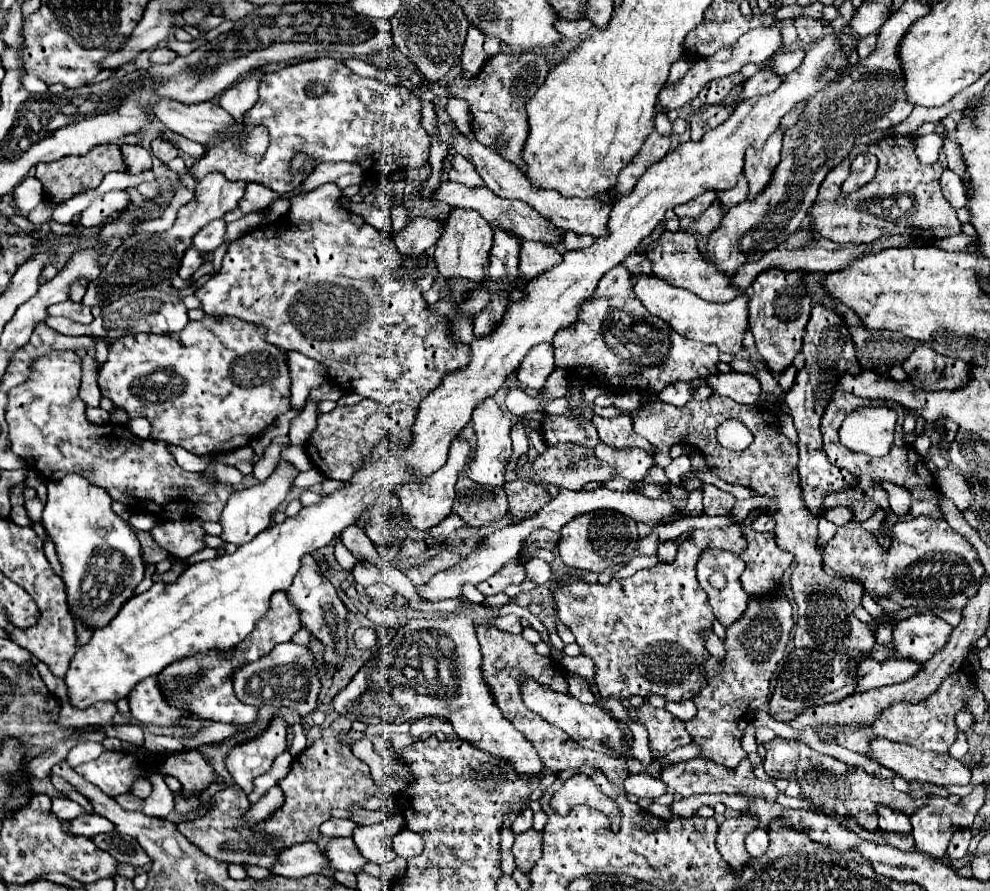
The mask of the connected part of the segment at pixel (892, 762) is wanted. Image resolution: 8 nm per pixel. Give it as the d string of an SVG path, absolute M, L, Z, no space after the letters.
M876 737L874 741L870 741L870 753L866 753L868 759L880 763L882 767L890 769L892 773L900 775L902 779L908 781L928 781L934 785L942 785L942 787L950 787L950 785L972 785L972 771L968 765L964 765L962 761L950 757L950 753L930 753L930 751L920 751L914 749L906 743L894 743L894 741L886 741L884 737Z

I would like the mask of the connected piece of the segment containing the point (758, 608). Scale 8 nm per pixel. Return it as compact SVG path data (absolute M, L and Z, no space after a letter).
M780 583L774 597L752 599L744 617L726 629L726 659L724 663L718 663L714 657L706 661L704 671L708 677L708 687L696 693L694 703L698 713L694 719L686 721L686 729L694 737L694 743L702 747L702 757L730 769L746 759L746 751L740 747L742 731L752 723L760 707L768 701L770 679L786 657L792 627L792 607Z

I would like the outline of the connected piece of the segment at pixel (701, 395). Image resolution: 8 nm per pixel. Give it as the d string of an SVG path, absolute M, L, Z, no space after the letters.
M700 379L696 383L686 383L686 381L670 383L670 387L662 389L658 399L664 403L672 403L672 405L680 407L680 405L686 405L690 399L708 399L710 395L712 395L710 387L706 385L704 379Z

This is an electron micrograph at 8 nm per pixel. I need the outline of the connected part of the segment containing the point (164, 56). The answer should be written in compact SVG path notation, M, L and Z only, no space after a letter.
M158 47L158 49L154 49L152 55L150 55L150 65L164 65L164 63L174 61L176 57L178 57L178 55L176 55L174 51L170 51L170 49L166 49L166 47Z

